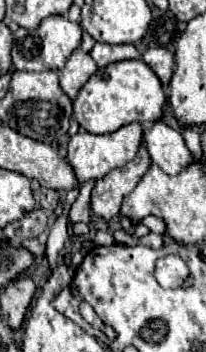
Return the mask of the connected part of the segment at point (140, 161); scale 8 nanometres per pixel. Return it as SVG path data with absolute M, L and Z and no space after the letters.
M144 143L138 149L138 155L120 169L110 171L106 177L96 181L92 191L92 211L106 221L120 213L122 199L134 191L138 181L146 175L148 169L148 151Z

